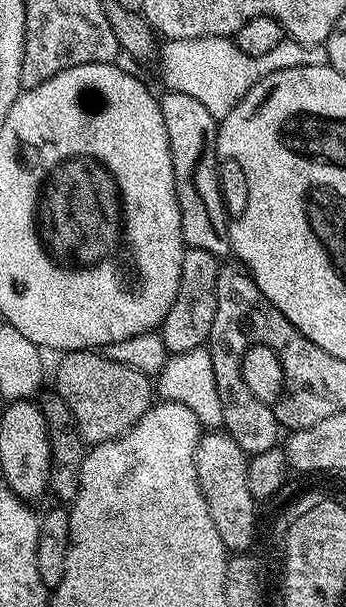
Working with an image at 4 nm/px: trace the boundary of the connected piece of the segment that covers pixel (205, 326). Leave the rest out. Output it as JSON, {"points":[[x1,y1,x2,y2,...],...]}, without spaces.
{"points":[[183,248,180,287,176,291,176,299,168,315,162,320,160,326,167,354,201,349,209,342,212,319,216,319,219,268,219,258,213,257,208,251]]}

